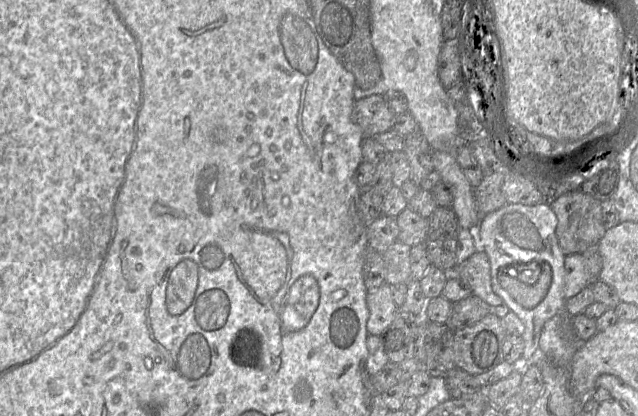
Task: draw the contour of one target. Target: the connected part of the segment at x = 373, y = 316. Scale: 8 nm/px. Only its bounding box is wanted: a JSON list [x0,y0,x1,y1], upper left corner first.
[366,283,398,336]

